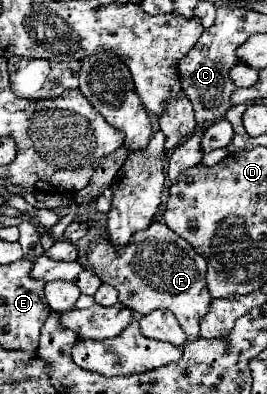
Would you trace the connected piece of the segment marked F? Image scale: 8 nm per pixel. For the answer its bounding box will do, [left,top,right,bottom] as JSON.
[88,221,212,339]

